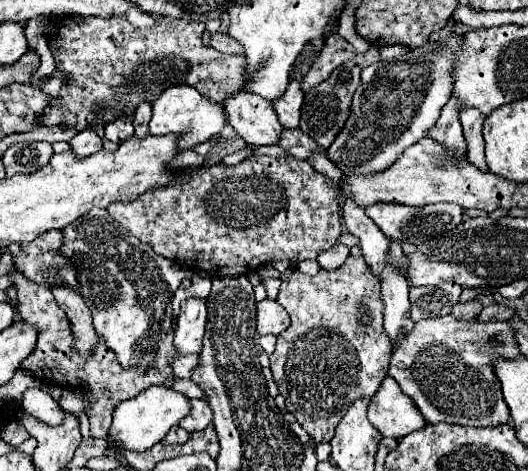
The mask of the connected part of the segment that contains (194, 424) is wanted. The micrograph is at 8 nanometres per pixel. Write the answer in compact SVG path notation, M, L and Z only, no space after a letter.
M192 399L192 411L184 421L180 421L180 427L186 431L200 431L212 423L212 411L204 399Z

